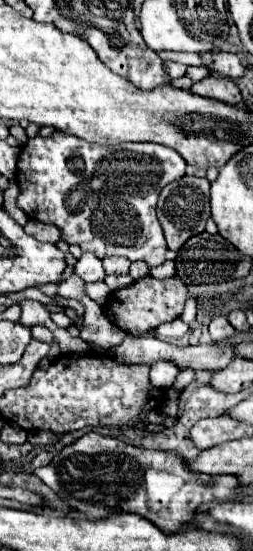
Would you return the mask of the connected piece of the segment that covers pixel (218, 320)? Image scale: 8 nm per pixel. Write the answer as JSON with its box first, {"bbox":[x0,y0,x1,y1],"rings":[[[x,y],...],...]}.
{"bbox":[209,317,237,341],"rings":[[[215,317],[215,319],[209,323],[209,333],[211,333],[213,341],[221,341],[221,339],[233,337],[237,331],[235,331],[233,325],[227,321],[227,317]]]}

